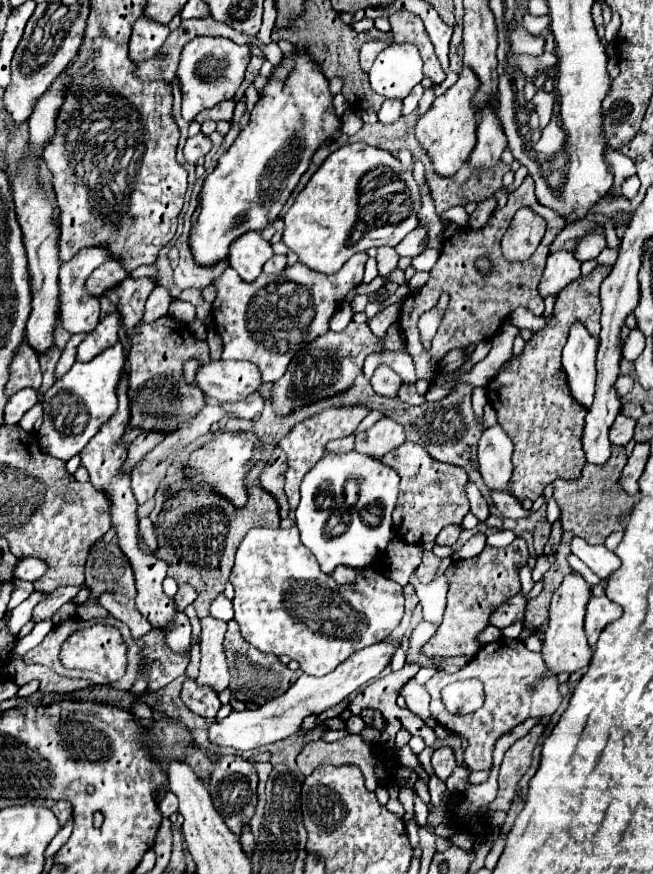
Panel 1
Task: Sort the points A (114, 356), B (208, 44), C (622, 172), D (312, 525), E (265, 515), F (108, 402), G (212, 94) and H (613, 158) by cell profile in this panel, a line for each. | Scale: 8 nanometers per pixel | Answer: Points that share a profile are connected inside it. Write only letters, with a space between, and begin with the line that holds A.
A F
B G
C H
D
E

